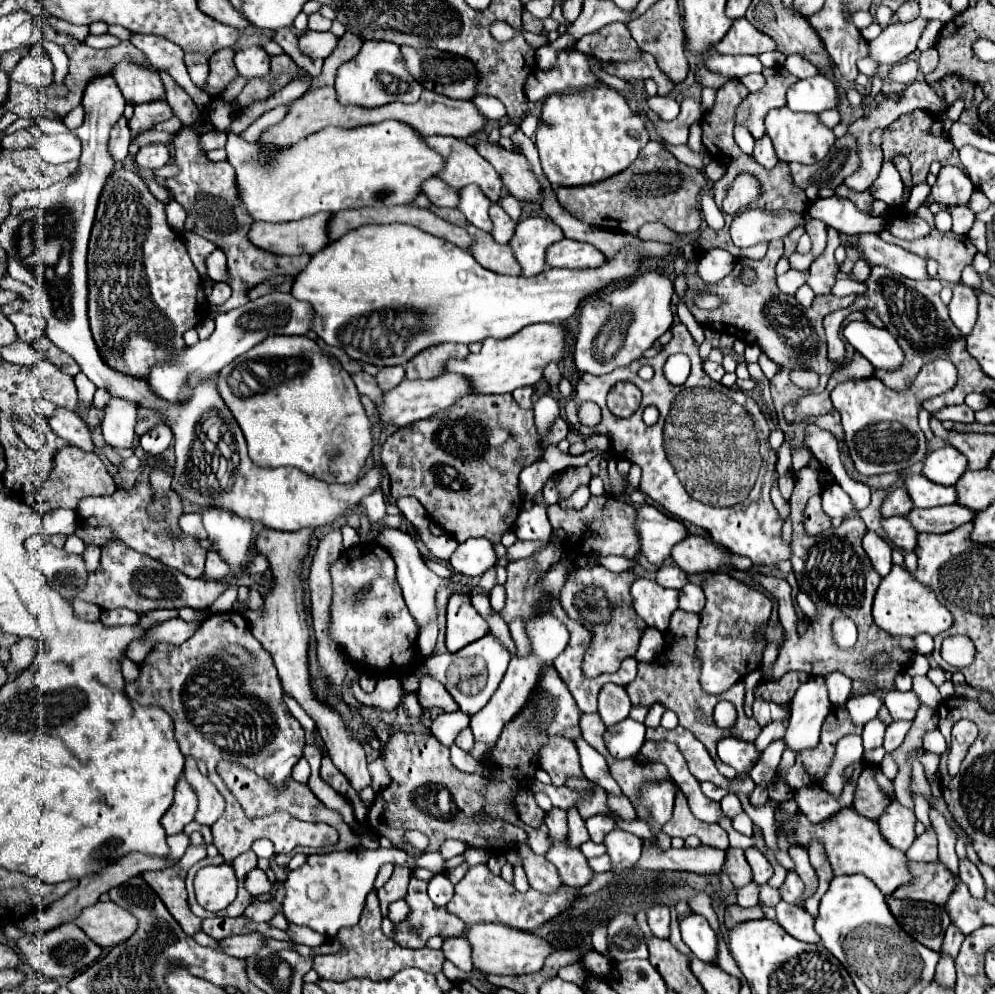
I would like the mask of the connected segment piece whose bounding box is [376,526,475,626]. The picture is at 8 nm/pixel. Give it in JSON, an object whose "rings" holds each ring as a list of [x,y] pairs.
{"rings":[[[384,526],[384,528],[378,532],[376,542],[378,542],[380,546],[384,546],[384,548],[390,552],[390,556],[394,558],[394,562],[396,562],[396,576],[398,576],[400,588],[402,588],[402,592],[404,592],[406,606],[408,606],[410,614],[416,618],[418,626],[422,626],[422,624],[426,624],[428,620],[436,618],[434,594],[436,594],[436,590],[438,590],[440,586],[449,586],[458,592],[467,593],[468,595],[473,594],[475,588],[468,589],[468,586],[462,585],[460,582],[448,582],[448,580],[440,578],[440,576],[436,576],[436,574],[434,574],[434,572],[432,572],[432,570],[424,564],[422,554],[420,554],[420,550],[416,548],[414,538],[412,538],[408,532],[400,532],[398,528],[388,528],[388,526]]]}

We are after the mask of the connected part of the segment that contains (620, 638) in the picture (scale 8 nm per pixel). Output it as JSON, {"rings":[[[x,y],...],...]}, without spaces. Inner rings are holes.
{"rings":[[[594,566],[592,570],[576,568],[568,574],[568,582],[564,584],[560,604],[566,610],[568,618],[580,622],[594,634],[594,640],[598,642],[602,652],[602,660],[584,660],[582,670],[588,678],[596,678],[606,672],[616,672],[618,664],[624,658],[636,656],[638,640],[646,624],[640,622],[640,618],[636,618],[636,612],[632,610],[632,598],[630,598],[632,582],[634,582],[632,570],[614,574],[604,566]]]}

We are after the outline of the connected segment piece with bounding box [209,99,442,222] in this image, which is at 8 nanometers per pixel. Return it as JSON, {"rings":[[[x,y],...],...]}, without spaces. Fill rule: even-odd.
{"rings":[[[217,99],[209,111],[209,119],[216,130],[228,134],[226,152],[228,152],[228,162],[236,170],[238,200],[246,208],[248,216],[256,222],[290,222],[318,212],[336,212],[336,210],[364,208],[364,206],[410,204],[420,194],[420,184],[442,170],[442,158],[424,144],[422,136],[418,136],[410,126],[396,120],[384,120],[380,124],[358,126],[358,128],[328,126],[326,130],[320,130],[296,144],[270,152],[260,148],[256,142],[254,144],[244,142],[240,136],[228,130],[228,126],[231,126],[235,119],[231,104]]]}

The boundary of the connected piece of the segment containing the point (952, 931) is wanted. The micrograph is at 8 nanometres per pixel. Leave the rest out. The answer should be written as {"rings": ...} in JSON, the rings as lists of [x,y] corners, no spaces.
{"rings":[[[950,924],[948,930],[946,930],[946,936],[944,936],[944,942],[942,942],[940,952],[948,954],[950,958],[956,958],[956,956],[958,956],[958,950],[960,950],[960,946],[962,946],[962,942],[964,942],[964,934],[960,934],[960,932]]]}

